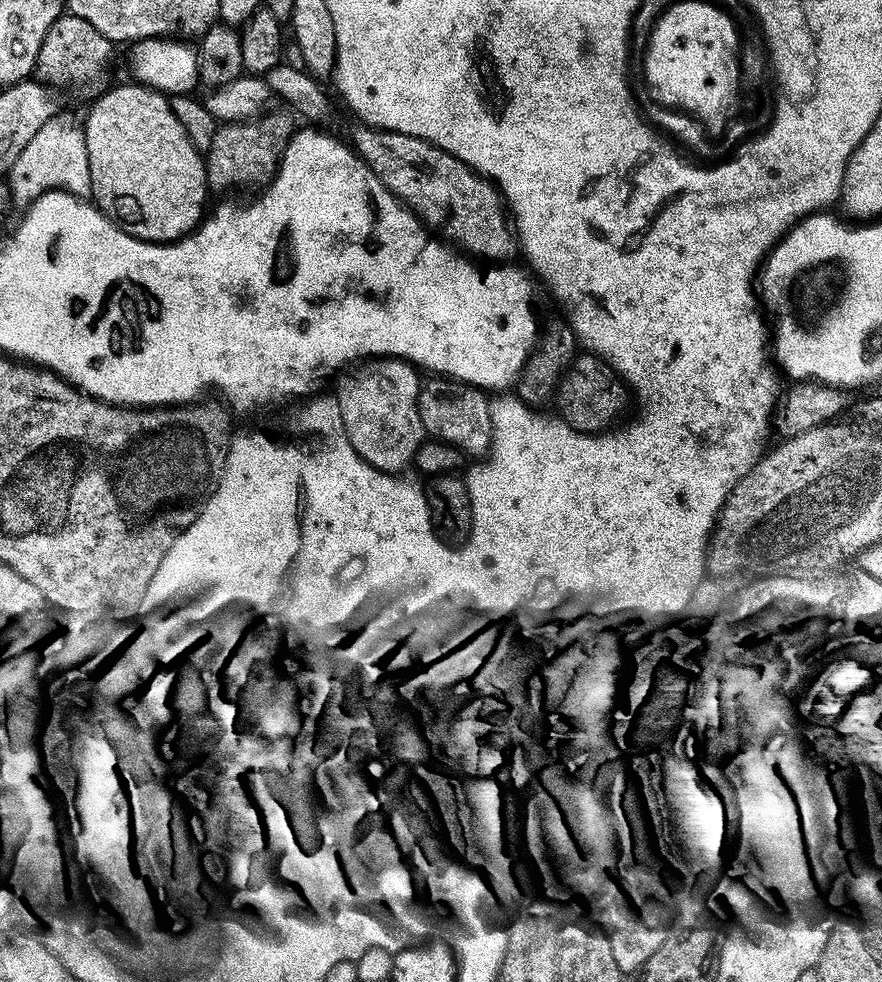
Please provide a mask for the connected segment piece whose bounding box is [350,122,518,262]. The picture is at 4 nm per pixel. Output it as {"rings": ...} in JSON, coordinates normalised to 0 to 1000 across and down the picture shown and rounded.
{"rings":[[[412,124],[402,128],[397,147],[404,158],[424,173],[433,189],[450,200],[455,208],[481,225],[486,233],[505,236],[499,238],[514,249],[524,251],[527,258],[545,261],[540,262],[545,266],[576,267],[582,264],[580,260],[587,257],[587,244],[574,219],[574,205],[558,184],[550,183],[524,164],[493,151],[486,143],[438,134]]]}

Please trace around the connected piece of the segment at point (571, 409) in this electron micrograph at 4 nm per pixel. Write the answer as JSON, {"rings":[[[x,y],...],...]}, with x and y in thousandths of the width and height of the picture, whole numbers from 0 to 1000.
{"rings":[[[654,362],[650,366],[642,376],[642,382],[630,392],[628,411],[635,414],[634,427],[647,434],[651,439],[679,442],[693,437],[704,427],[703,419],[711,413],[712,407],[714,411],[714,399],[698,378],[679,363],[661,362]]]}

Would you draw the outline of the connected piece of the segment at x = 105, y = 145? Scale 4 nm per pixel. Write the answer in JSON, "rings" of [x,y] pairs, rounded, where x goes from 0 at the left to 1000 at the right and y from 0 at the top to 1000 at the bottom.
{"rings":[[[158,84],[149,85],[124,89],[113,96],[119,98],[110,97],[109,107],[93,122],[96,151],[101,155],[102,200],[124,224],[132,225],[147,239],[169,248],[194,248],[220,236],[223,228],[232,223],[231,207],[238,199],[234,163],[215,145],[211,132],[206,132],[206,124],[197,120],[192,99]]]}

